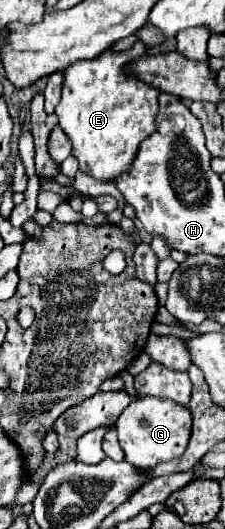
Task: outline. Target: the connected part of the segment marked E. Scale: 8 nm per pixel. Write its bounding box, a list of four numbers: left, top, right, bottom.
[55,42,159,182]

